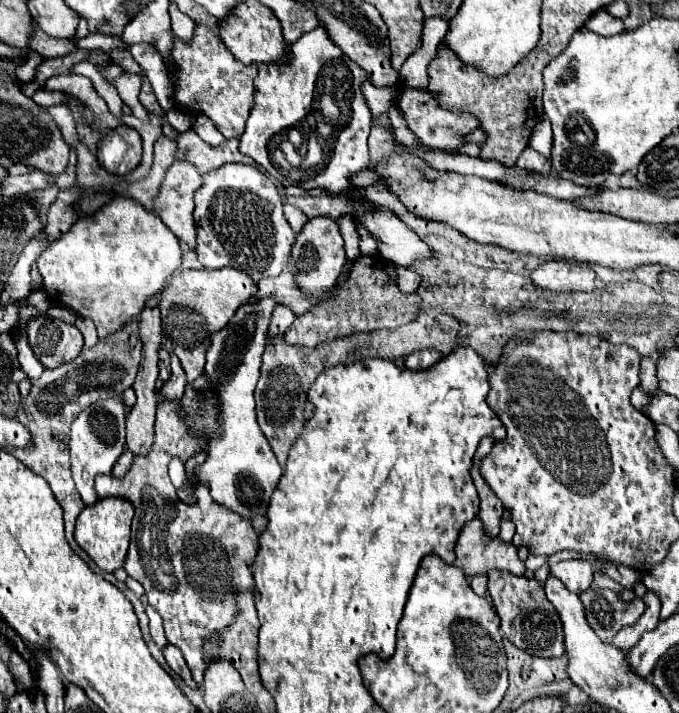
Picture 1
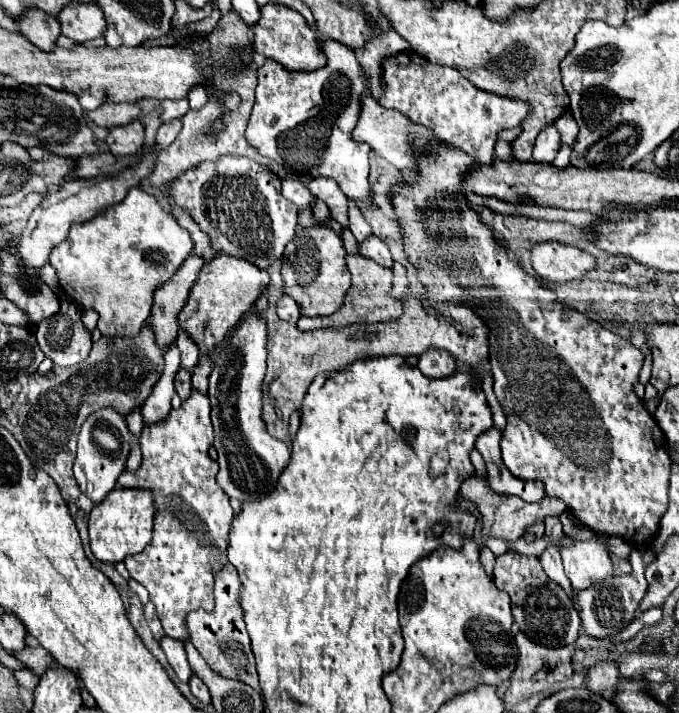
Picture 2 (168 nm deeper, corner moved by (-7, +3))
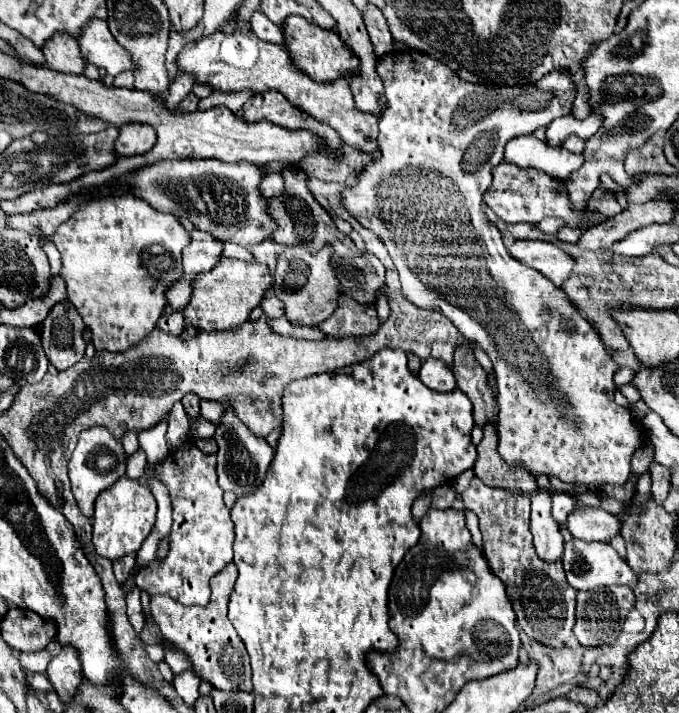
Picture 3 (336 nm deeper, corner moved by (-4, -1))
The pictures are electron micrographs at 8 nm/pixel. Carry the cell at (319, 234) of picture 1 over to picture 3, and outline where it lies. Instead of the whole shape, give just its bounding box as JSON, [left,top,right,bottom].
[275,244,341,326]

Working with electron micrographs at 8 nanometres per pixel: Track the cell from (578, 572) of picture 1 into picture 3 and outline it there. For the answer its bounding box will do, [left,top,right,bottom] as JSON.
[563,538,637,590]

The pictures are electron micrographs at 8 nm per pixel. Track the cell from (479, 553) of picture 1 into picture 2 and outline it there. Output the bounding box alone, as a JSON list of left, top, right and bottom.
[460,474,566,540]

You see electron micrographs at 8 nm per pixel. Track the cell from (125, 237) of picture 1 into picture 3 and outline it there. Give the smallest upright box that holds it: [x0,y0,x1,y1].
[51,192,189,352]

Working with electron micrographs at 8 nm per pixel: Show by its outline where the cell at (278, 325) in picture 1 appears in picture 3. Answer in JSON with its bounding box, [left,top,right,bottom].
[261,294,285,318]

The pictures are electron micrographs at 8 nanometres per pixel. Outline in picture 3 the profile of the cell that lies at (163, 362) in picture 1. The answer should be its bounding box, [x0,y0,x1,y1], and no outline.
[181,394,199,416]

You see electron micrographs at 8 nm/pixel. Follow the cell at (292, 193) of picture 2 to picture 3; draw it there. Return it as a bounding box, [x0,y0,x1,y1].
[261,172,285,198]

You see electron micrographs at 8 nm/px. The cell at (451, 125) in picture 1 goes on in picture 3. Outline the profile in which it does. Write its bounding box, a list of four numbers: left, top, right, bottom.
[343,50,647,492]

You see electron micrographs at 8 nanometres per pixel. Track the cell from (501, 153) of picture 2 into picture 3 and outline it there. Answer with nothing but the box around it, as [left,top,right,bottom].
[503,135,583,180]

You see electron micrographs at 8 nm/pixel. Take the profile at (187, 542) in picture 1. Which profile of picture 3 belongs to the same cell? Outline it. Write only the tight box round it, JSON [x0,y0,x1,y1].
[133,415,235,606]

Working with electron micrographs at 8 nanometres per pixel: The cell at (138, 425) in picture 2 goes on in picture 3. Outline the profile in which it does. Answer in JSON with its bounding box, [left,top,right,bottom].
[121,432,139,454]

